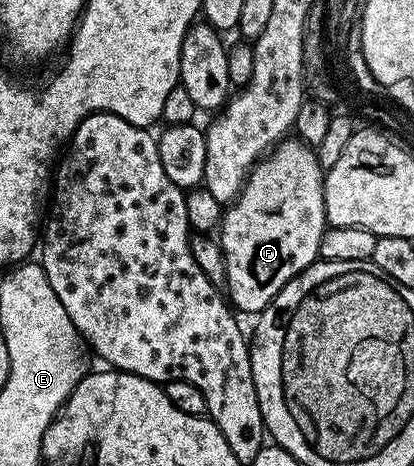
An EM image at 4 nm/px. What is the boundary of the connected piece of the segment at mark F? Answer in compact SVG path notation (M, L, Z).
M284 139L255 164L239 196L226 206L217 240L225 255L225 293L240 314L262 313L289 279L315 264L327 225L324 176L312 146Z

